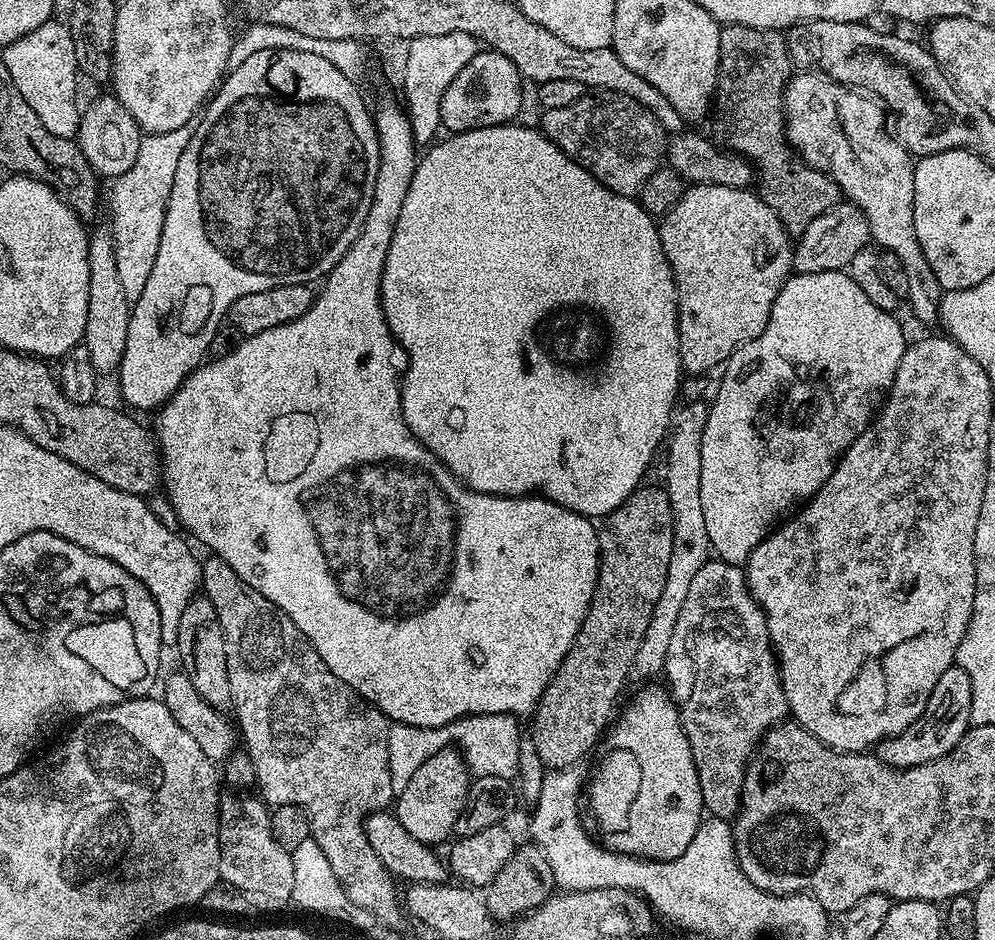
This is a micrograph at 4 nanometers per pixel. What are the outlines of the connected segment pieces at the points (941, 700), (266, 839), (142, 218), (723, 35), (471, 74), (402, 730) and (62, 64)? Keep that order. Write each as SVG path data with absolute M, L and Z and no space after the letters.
M953 666L938 678L938 686L930 694L926 702L926 710L916 719L910 727L902 730L897 736L889 736L881 740L874 749L874 755L886 766L894 768L909 768L922 766L926 762L934 762L942 758L968 732L972 719L970 718L970 674L959 666Z
M228 790L220 798L220 878L231 885L240 885L252 898L261 896L276 904L288 904L294 894L294 862L289 849L283 848L270 830L270 808L263 799L252 794Z
M187 124L178 130L145 135L138 146L138 158L134 158L134 166L130 166L126 174L115 177L110 231L114 242L114 258L118 262L118 278L122 281L122 294L126 294L129 302L140 297L150 279L150 270L154 270L170 186L174 186L178 158L182 158L182 150L186 150L186 142L190 142L192 130L193 125Z
M737 24L721 27L716 91L710 109L711 139L724 151L739 154L752 165L762 202L774 210L789 237L798 238L814 218L841 203L842 193L827 174L805 164L788 142L784 131L784 85L793 72L783 31Z
M491 50L477 51L476 56L458 70L458 78L446 86L446 94L442 94L441 125L449 128L449 133L463 134L515 121L520 112L520 84L522 77L510 58Z
M506 712L465 714L462 719L437 728L393 723L388 729L393 793L399 794L404 789L406 782L410 782L410 777L417 772L418 766L422 766L422 762L426 762L426 758L434 758L434 754L438 754L443 748L453 746L462 753L473 777L489 776L515 781L520 774L520 724L517 717Z
M53 18L38 30L30 30L18 42L3 49L2 59L6 62L6 70L10 70L10 78L14 86L26 102L30 102L30 110L42 118L42 126L50 130L50 134L58 134L62 138L75 137L80 125L81 105L76 105L76 78L78 69L74 56L74 41L67 23Z

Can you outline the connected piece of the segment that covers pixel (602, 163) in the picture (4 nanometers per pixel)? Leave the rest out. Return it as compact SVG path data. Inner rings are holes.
M586 94L578 102L570 102L570 106L562 106L559 110L543 109L539 127L542 129L545 136L566 153L574 162L578 162L594 179L599 180L611 192L617 192L619 196L635 197L641 186L646 182L646 178L650 178L650 174L654 174L656 169L661 167L662 161L666 156L666 133L662 125L656 120L655 114L650 110L646 110L646 106L638 106L638 102L634 102L634 98L626 98L615 94Z

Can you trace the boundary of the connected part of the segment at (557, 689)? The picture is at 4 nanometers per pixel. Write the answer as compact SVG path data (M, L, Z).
M641 486L630 494L630 498L626 498L626 502L622 502L622 506L615 508L609 516L603 517L598 531L600 568L597 570L596 589L588 612L566 658L562 658L562 666L558 666L554 678L550 678L542 698L536 703L535 712L530 717L532 751L538 754L548 770L579 765L579 760L592 747L595 749L601 743L613 719L612 707L615 706L624 683L629 683L638 646L642 646L642 638L646 638L646 626L650 626L650 614L654 614L654 606L658 606L658 594L662 594L662 586L666 586L666 570L670 566L672 549L670 498L663 487Z

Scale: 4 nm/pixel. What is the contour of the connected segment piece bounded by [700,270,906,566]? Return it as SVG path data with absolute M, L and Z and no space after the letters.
M847 271L792 274L785 280L778 298L772 303L766 330L762 330L758 338L743 344L723 365L724 377L716 388L716 397L708 404L706 430L702 430L702 515L706 518L706 534L711 551L719 559L734 565L747 565L752 551L789 513L812 499L814 493L830 478L844 451L873 423L878 409L892 388L898 362L902 362L906 347L904 332L896 318L893 313L874 306L874 302L870 302L870 298L862 294L862 286L858 286L858 282L854 282L854 278L848 275Z

